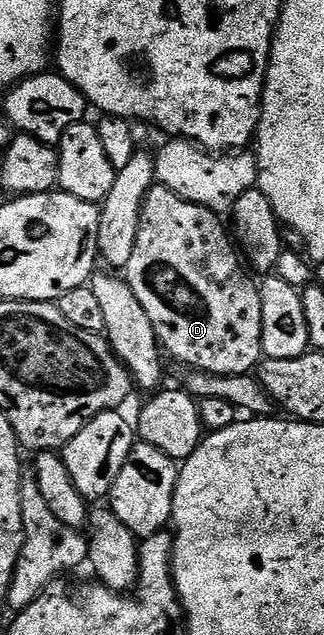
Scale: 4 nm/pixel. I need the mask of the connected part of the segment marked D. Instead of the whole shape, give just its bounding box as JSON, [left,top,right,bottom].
[127,185,263,375]

